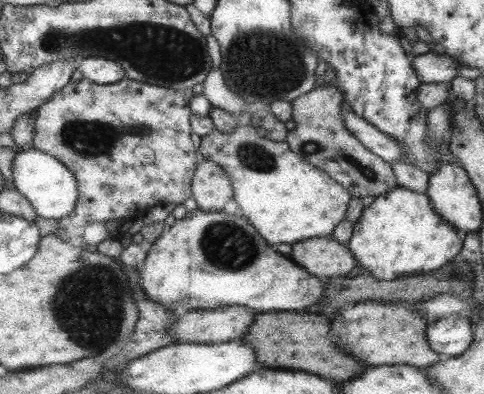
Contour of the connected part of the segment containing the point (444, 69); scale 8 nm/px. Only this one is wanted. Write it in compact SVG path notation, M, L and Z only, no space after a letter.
M431 52L415 55L413 67L419 81L425 84L451 82L459 71L453 58Z

